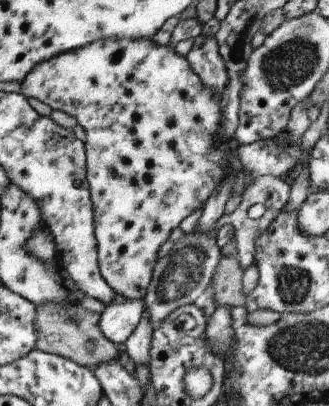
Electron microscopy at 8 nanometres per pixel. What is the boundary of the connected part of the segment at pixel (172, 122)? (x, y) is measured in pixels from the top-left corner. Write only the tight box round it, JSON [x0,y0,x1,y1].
[22,38,252,300]

